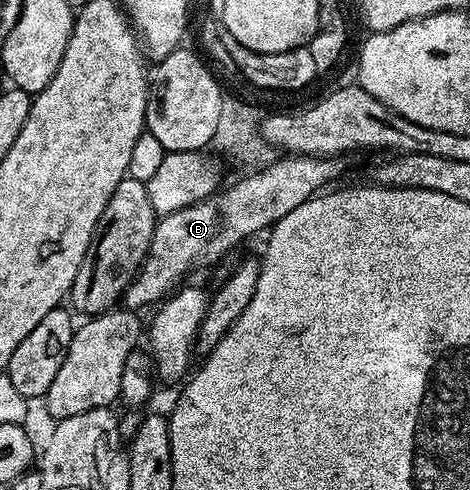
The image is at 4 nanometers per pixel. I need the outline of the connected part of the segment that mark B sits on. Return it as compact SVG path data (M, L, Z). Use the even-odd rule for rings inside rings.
M282 154L277 160L266 168L259 168L251 171L251 176L246 176L243 180L235 182L231 188L223 187L215 191L214 195L206 199L184 206L175 212L165 213L155 223L152 242L148 246L148 254L140 266L140 270L135 274L133 282L126 287L124 297L125 307L131 310L143 310L149 304L157 305L166 300L175 291L178 285L183 283L182 275L190 272L193 268L198 268L201 264L214 264L225 252L230 252L245 236L254 236L257 232L265 233L273 228L284 214L292 214L296 206L308 202L311 196L321 193L323 189L333 180L338 180L346 172L345 155L340 156L296 156L293 154Z

